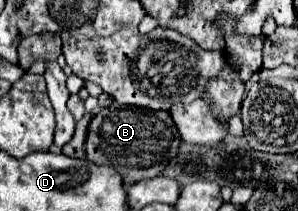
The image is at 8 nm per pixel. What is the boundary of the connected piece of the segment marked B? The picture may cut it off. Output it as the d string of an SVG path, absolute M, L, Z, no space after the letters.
M116 101L110 107L100 109L90 125L84 143L86 159L98 165L114 167L122 179L124 187L138 183L140 179L158 177L170 163L172 157L178 155L182 139L168 111L152 111L144 107L128 107L118 105Z

